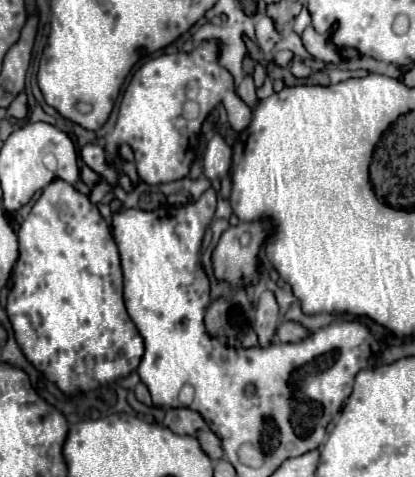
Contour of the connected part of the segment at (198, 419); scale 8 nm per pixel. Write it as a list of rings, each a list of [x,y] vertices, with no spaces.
[[[179,407],[179,409],[169,409],[165,413],[163,425],[169,427],[171,431],[175,431],[177,435],[195,435],[199,429],[205,427],[205,421],[197,411]]]

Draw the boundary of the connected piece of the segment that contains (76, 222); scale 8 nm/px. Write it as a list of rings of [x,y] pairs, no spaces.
[[[55,177],[41,193],[19,227],[19,257],[13,287],[7,295],[7,315],[25,357],[61,391],[89,391],[101,383],[127,377],[137,369],[145,351],[143,337],[127,315],[123,303],[123,275],[119,251],[107,221],[87,195]]]

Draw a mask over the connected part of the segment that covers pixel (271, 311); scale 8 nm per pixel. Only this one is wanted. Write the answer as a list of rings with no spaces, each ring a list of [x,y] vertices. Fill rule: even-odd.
[[[263,291],[257,301],[257,313],[253,321],[253,329],[259,335],[259,345],[269,345],[279,323],[279,307],[275,295],[271,291]]]

